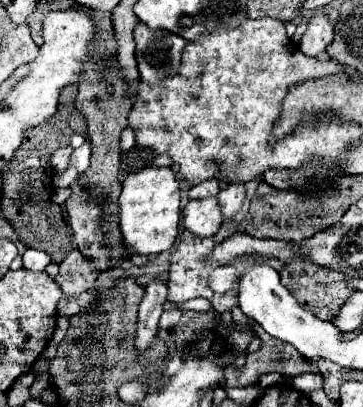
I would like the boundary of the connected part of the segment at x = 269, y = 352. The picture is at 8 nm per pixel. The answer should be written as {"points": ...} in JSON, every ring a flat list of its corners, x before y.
{"points":[[252,320,250,328,262,340,262,346,256,352,248,354,248,360,240,370,234,372,234,366,228,364,226,386,250,386,256,384,262,374,278,372,286,376,296,376,312,368,308,360,304,360,290,344,284,344,282,340,268,336,258,322]]}

